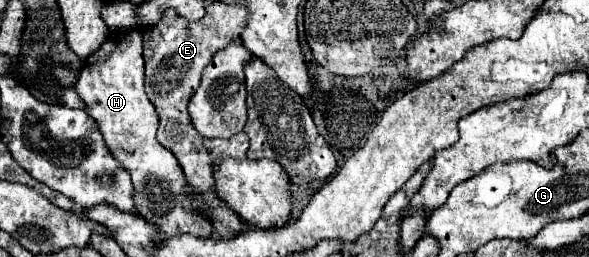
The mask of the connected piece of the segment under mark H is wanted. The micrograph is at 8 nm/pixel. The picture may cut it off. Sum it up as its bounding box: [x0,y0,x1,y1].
[74,30,212,238]

